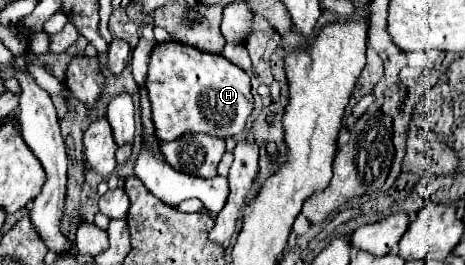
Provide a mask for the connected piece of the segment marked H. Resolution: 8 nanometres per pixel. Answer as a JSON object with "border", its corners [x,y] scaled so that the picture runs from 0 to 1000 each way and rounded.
{"border":[[[378,151],[331,174],[314,332],[340,528],[383,528],[396,506],[447,506],[486,528],[525,491],[546,415],[538,287],[520,257],[473,204],[430,196]]]}

